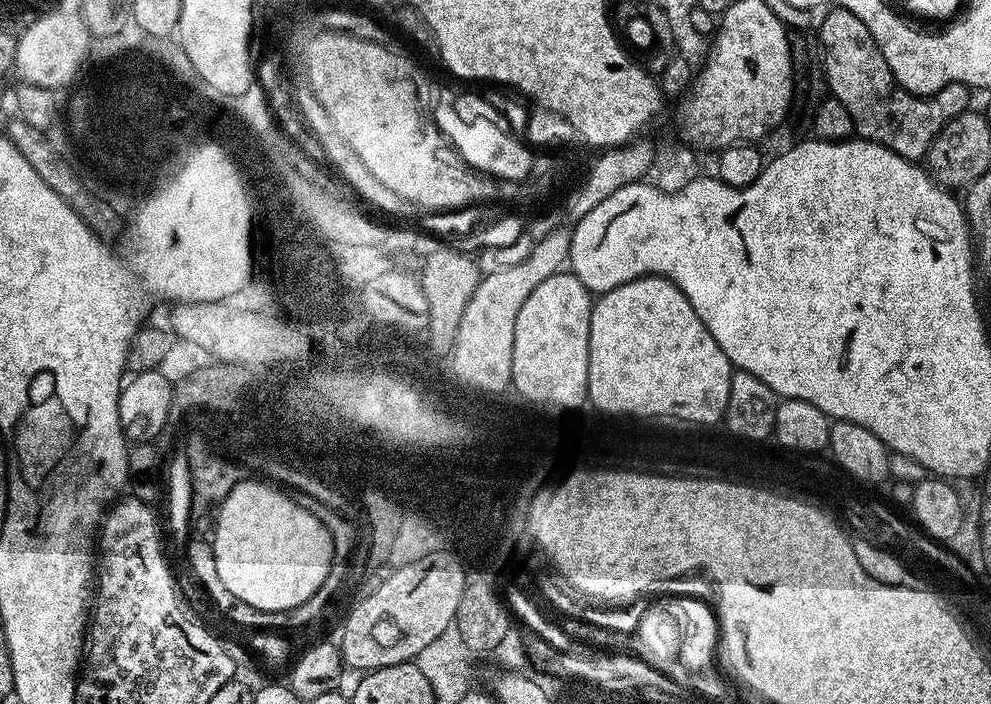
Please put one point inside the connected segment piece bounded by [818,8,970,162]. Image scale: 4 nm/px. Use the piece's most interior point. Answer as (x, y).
(882, 111)

